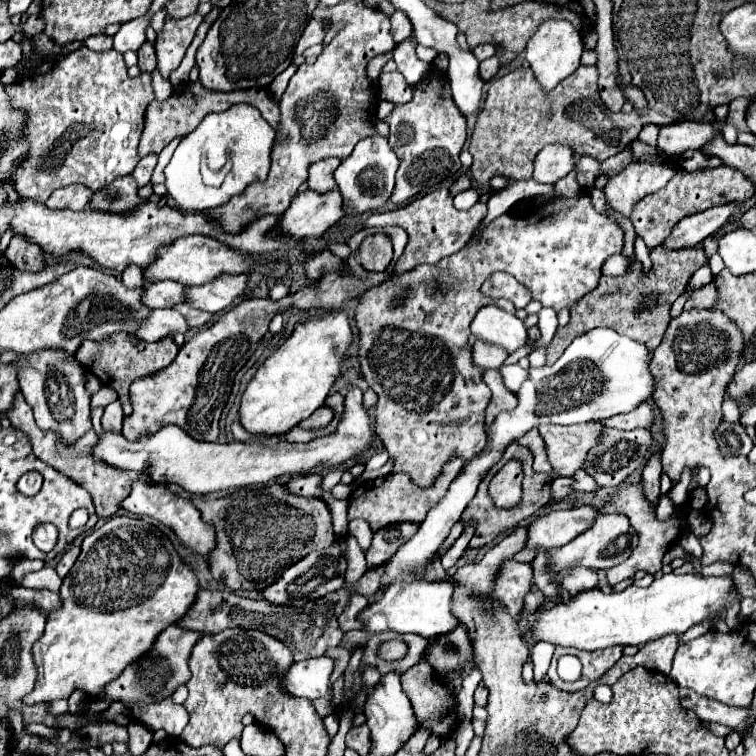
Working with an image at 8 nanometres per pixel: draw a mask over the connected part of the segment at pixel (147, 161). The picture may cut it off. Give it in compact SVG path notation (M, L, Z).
M152 155L138 161L138 165L136 165L134 173L132 173L136 183L138 183L138 187L144 187L144 185L150 183L150 177L152 177L152 171L156 167L156 161L158 161L158 157L152 157Z

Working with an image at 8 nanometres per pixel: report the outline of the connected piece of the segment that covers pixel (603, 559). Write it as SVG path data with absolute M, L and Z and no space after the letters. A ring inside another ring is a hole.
M598 515L594 517L592 525L576 539L572 539L568 545L548 551L548 567L554 573L560 573L576 565L584 565L590 569L608 569L612 565L626 561L632 549L636 547L636 541L638 541L636 531L628 525L628 519L624 515Z

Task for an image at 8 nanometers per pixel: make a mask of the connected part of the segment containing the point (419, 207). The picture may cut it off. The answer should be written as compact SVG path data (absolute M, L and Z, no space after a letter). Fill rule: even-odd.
M436 189L436 191L432 191L432 193L424 195L424 197L408 203L406 207L400 207L400 209L388 211L388 213L374 213L368 219L362 219L360 223L346 225L344 231L340 231L340 227L332 227L324 235L324 239L338 241L338 243L346 243L346 239L356 229L364 229L364 227L372 227L372 225L398 225L410 237L410 241L408 241L402 257L396 263L396 273L406 273L406 271L412 271L420 263L436 263L436 261L440 261L440 257L446 257L446 255L452 255L452 253L460 251L472 239L472 235L478 229L480 221L486 217L486 215L474 215L474 211L486 211L488 213L488 207L486 207L486 203L478 201L472 209L458 211L452 205L450 191L448 189Z

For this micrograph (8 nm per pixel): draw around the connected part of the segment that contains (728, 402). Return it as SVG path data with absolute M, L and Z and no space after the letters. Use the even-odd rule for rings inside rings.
M725 399L722 403L723 420L731 423L740 422L738 405L732 399Z

